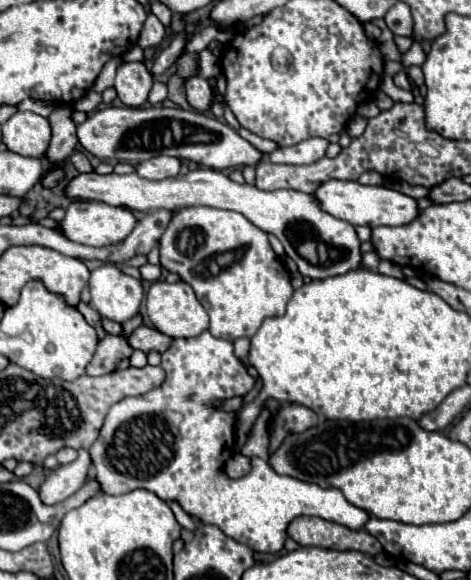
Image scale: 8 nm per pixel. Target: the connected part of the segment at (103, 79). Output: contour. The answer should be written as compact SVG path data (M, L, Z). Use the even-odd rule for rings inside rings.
M114 57L114 59L110 59L110 61L104 65L104 69L100 71L98 79L94 81L94 85L92 85L92 91L96 91L96 93L102 93L104 89L112 87L112 85L114 85L114 75L116 75L116 69L118 69L118 65L120 65L120 63L122 63L122 59L120 59L120 57Z

